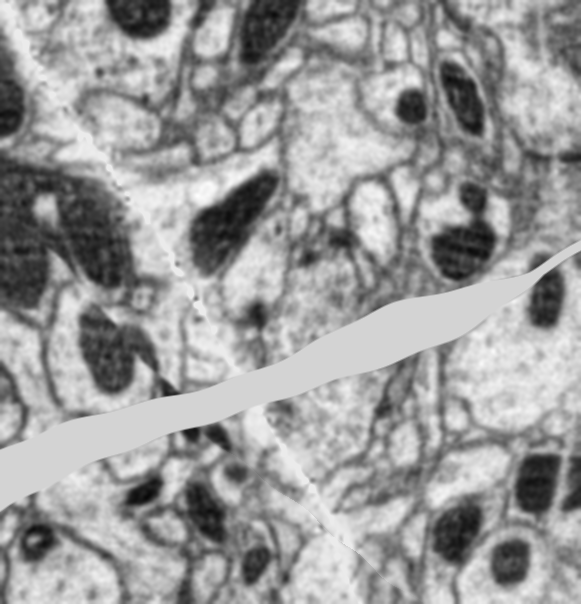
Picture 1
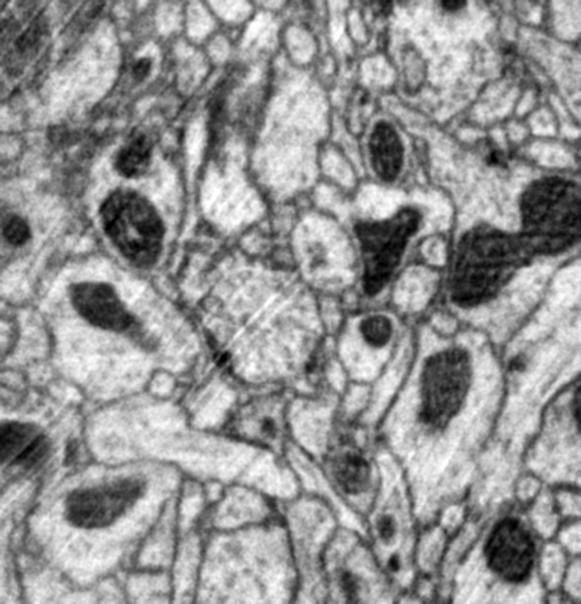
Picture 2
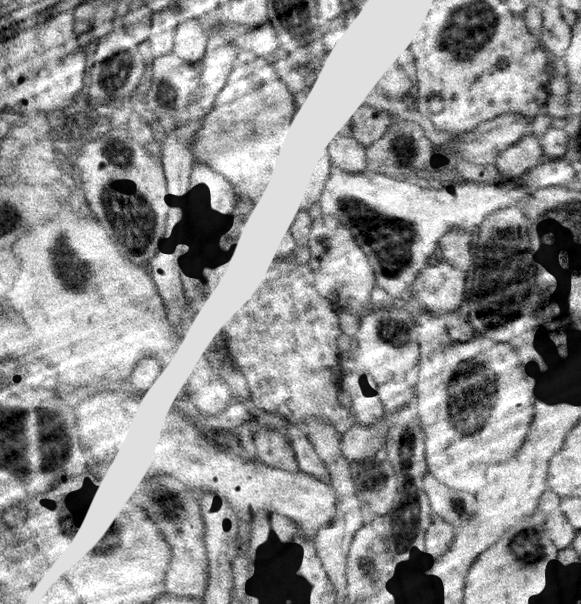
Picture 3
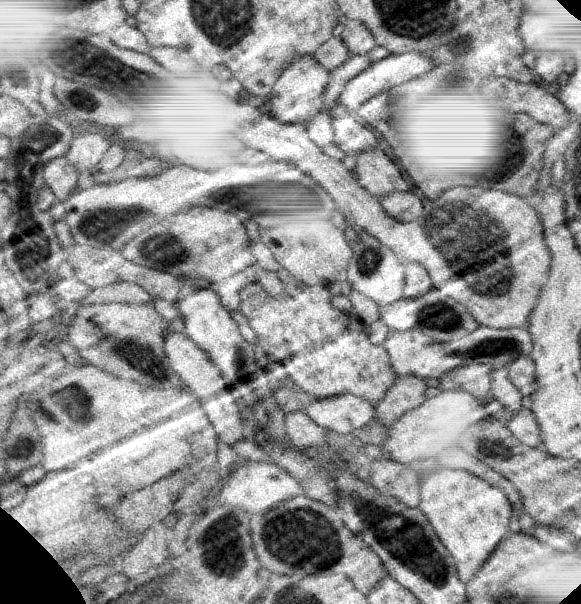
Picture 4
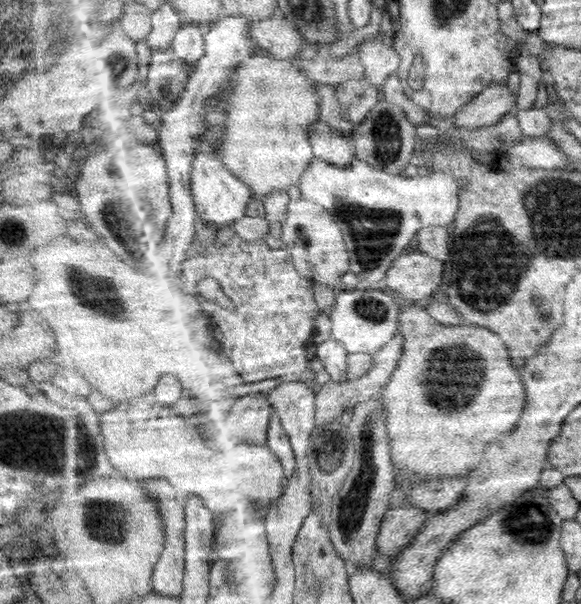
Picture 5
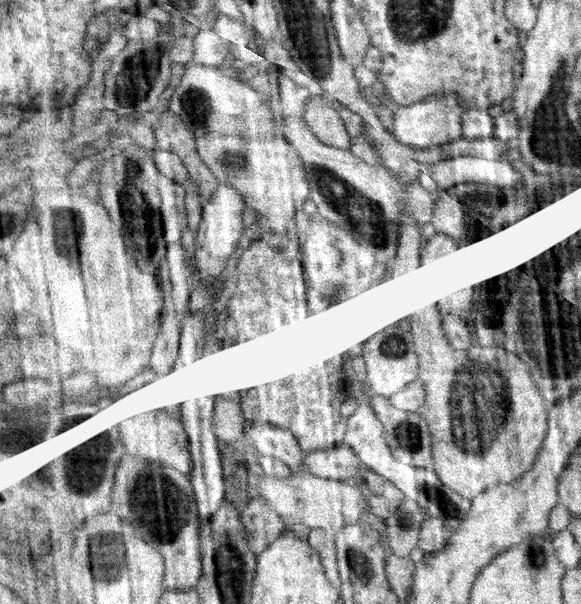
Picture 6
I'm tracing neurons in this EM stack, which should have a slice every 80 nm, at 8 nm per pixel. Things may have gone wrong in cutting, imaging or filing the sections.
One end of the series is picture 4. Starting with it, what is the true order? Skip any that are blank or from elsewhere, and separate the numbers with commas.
4, 6, 1, 3, 5, 2

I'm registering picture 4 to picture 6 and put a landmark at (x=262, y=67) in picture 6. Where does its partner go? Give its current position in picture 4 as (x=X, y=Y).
(x=116, y=153)

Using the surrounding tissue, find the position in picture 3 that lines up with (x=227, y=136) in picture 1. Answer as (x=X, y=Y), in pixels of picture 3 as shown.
(x=372, y=158)

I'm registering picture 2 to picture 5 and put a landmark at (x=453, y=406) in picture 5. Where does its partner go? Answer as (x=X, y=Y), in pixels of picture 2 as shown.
(x=450, y=413)

